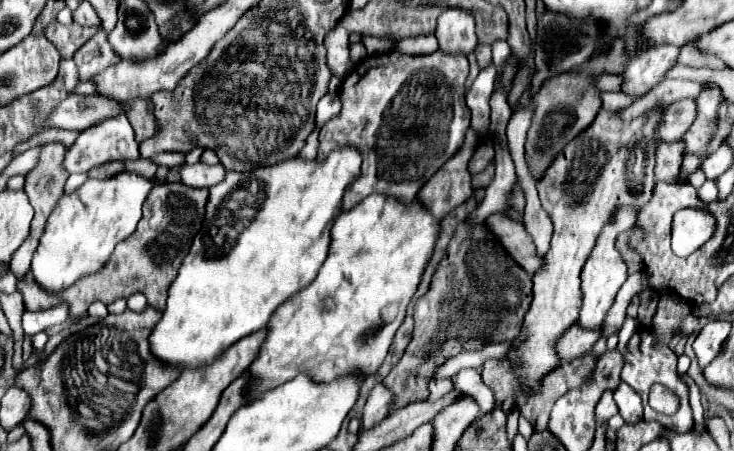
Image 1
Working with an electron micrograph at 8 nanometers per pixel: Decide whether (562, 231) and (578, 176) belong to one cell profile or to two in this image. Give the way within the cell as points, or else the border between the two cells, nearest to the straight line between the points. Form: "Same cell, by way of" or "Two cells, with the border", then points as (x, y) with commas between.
Same cell, by way of (560, 203)

